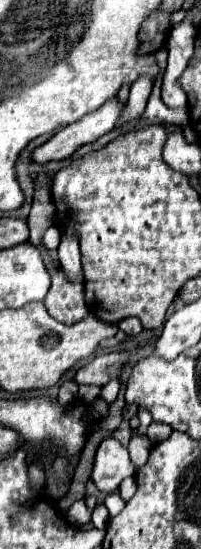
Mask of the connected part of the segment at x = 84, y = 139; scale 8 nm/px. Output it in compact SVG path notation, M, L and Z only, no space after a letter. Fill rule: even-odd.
M117 98L105 102L95 112L89 112L85 118L81 118L73 124L67 124L45 144L37 146L31 152L31 160L35 164L47 164L51 160L69 158L77 148L91 144L91 142L99 140L103 134L111 132L119 120L123 108L125 106Z

